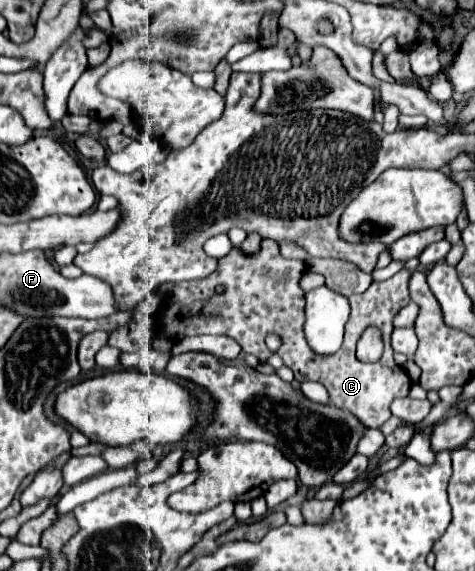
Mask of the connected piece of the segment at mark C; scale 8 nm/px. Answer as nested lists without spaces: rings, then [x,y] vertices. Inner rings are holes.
[[[262,239],[260,251],[254,255],[246,255],[240,251],[240,247],[232,247],[232,251],[220,259],[218,269],[208,279],[174,283],[172,295],[162,303],[158,311],[156,337],[174,341],[194,335],[226,335],[238,341],[244,353],[250,353],[258,357],[260,363],[266,363],[268,347],[264,337],[266,333],[276,333],[282,337],[278,355],[282,357],[284,365],[294,371],[294,379],[300,383],[320,381],[328,389],[334,407],[352,413],[364,427],[378,429],[392,415],[390,403],[398,397],[408,397],[410,391],[410,377],[392,359],[390,345],[390,335],[394,329],[392,319],[402,307],[410,303],[410,271],[402,269],[388,281],[372,283],[368,291],[348,297],[352,311],[346,323],[344,343],[334,355],[318,355],[308,349],[308,343],[304,341],[304,291],[298,285],[304,273],[306,261],[284,259],[274,239]],[[216,285],[224,285],[226,291],[210,299],[210,291],[214,291]],[[368,325],[376,325],[384,339],[384,355],[376,363],[360,363],[354,355],[356,341]]]

